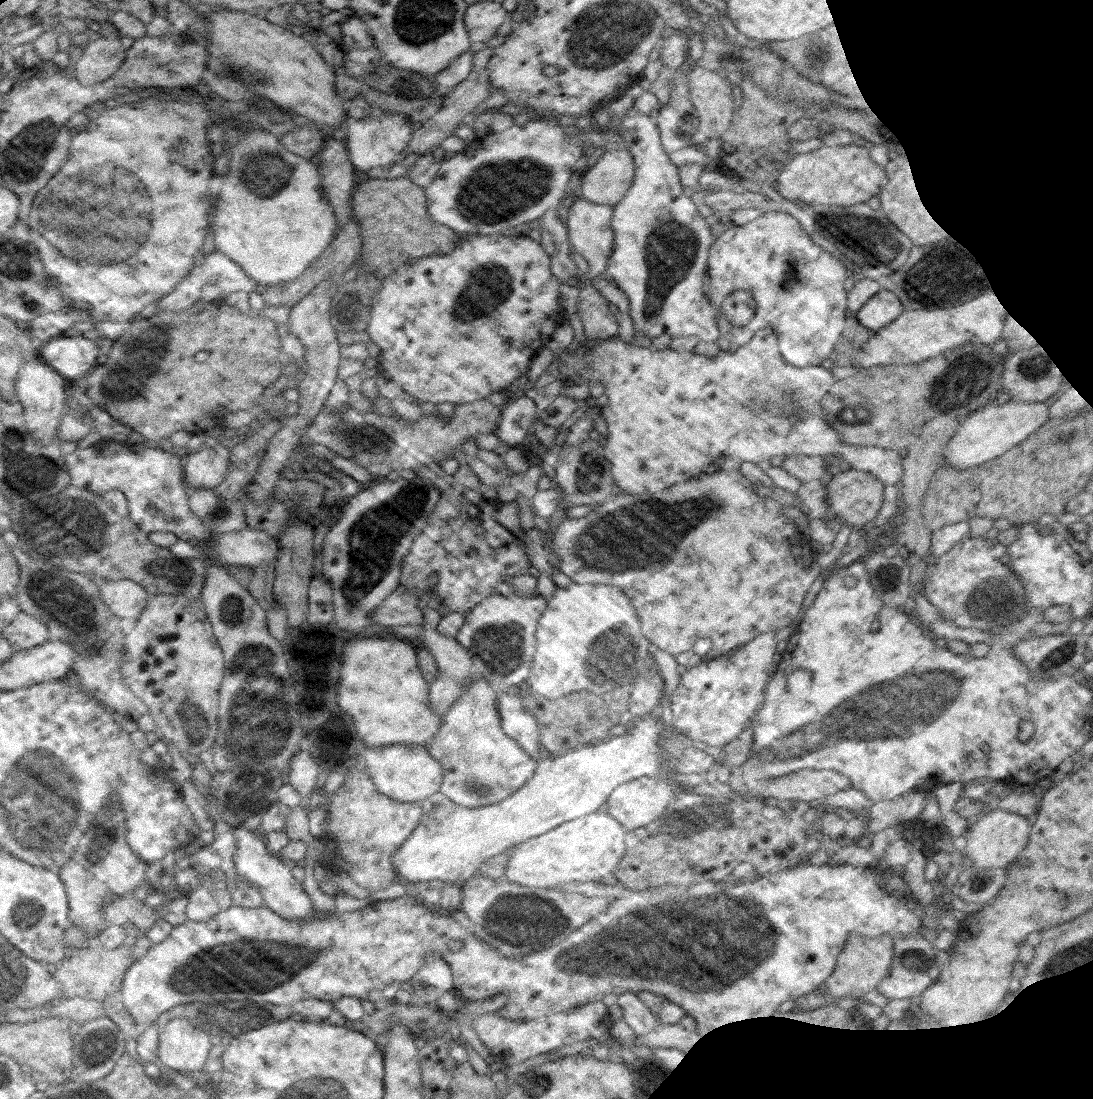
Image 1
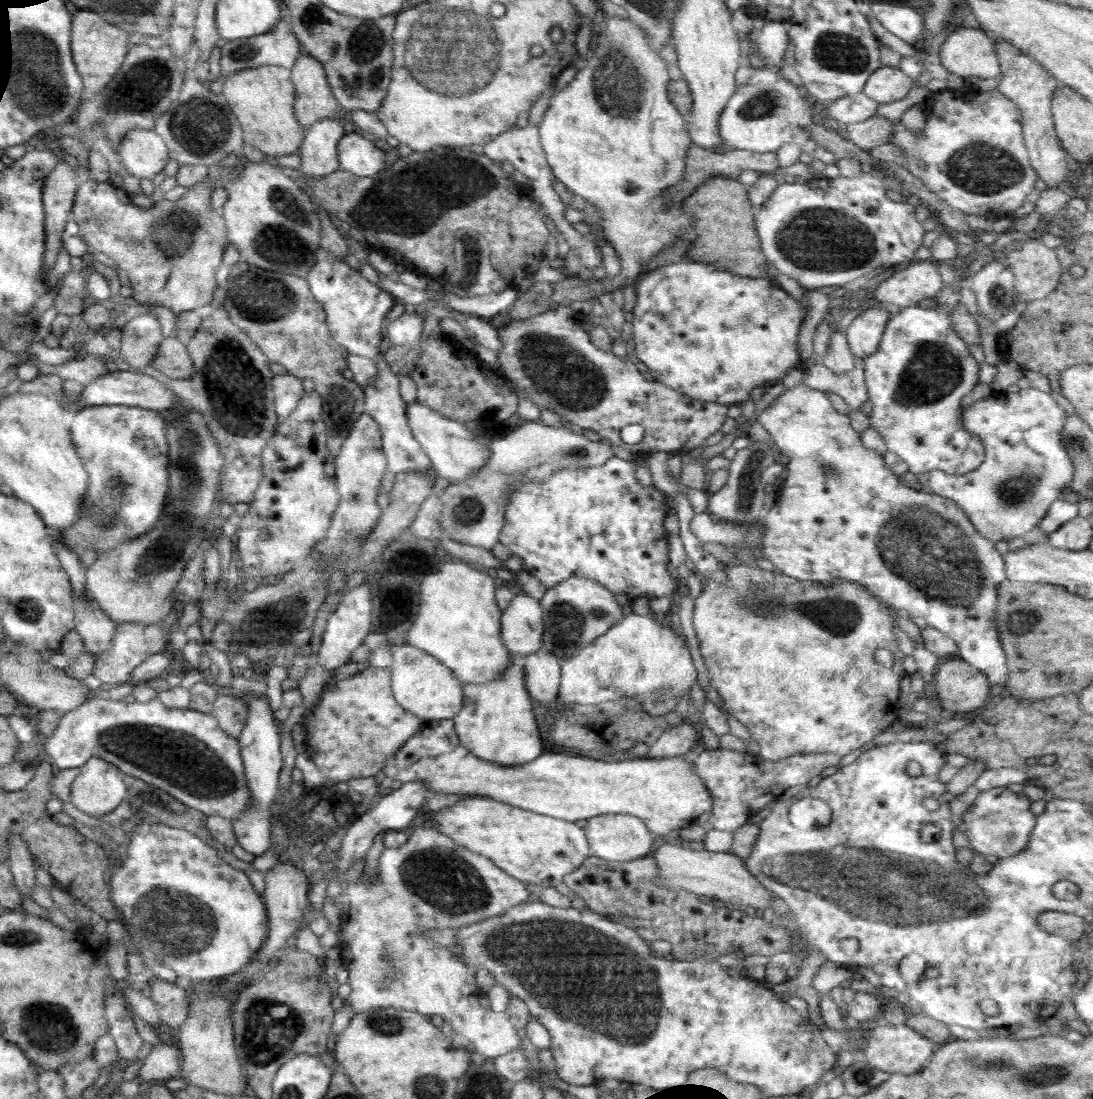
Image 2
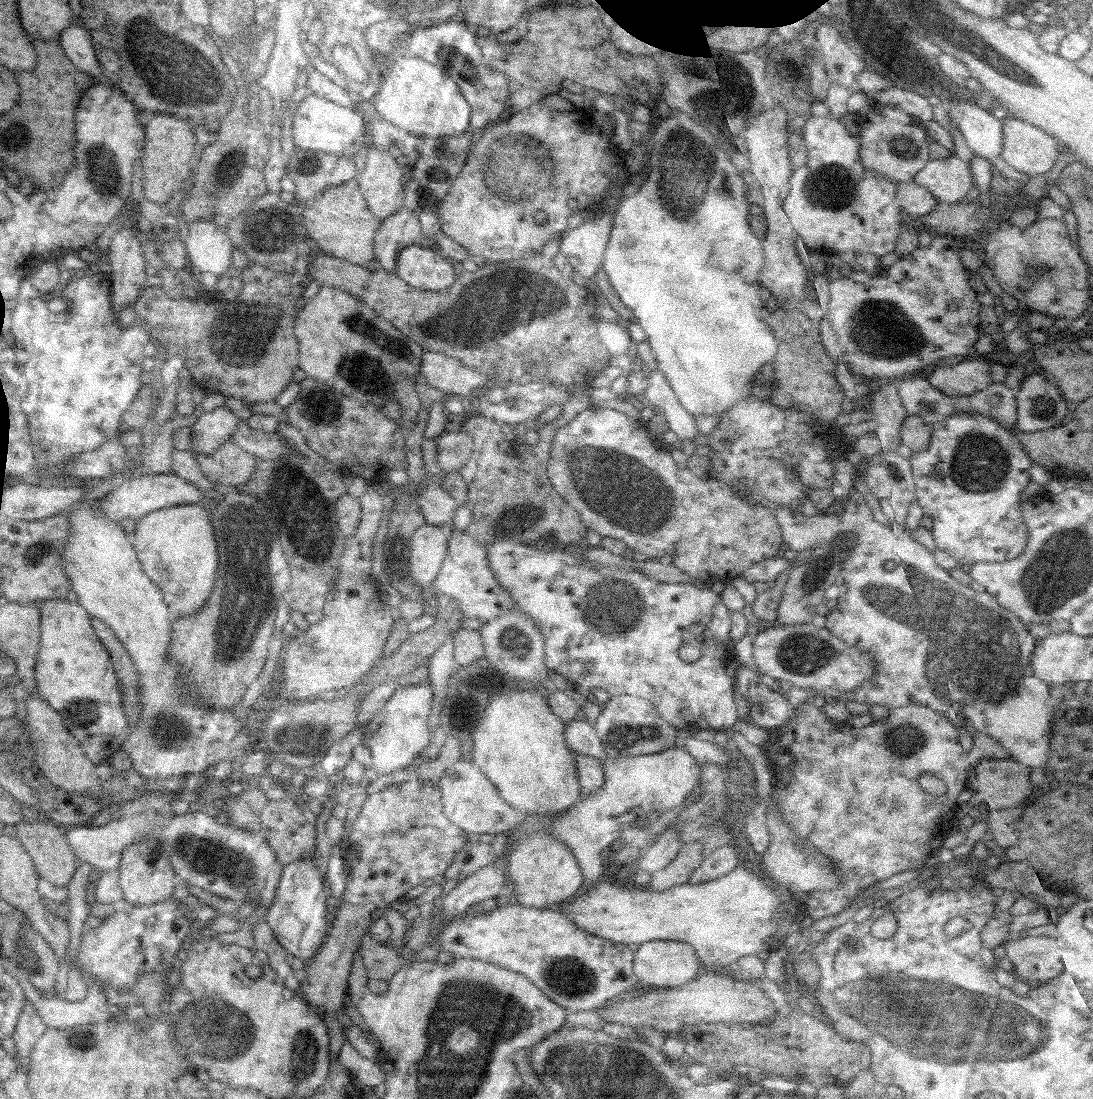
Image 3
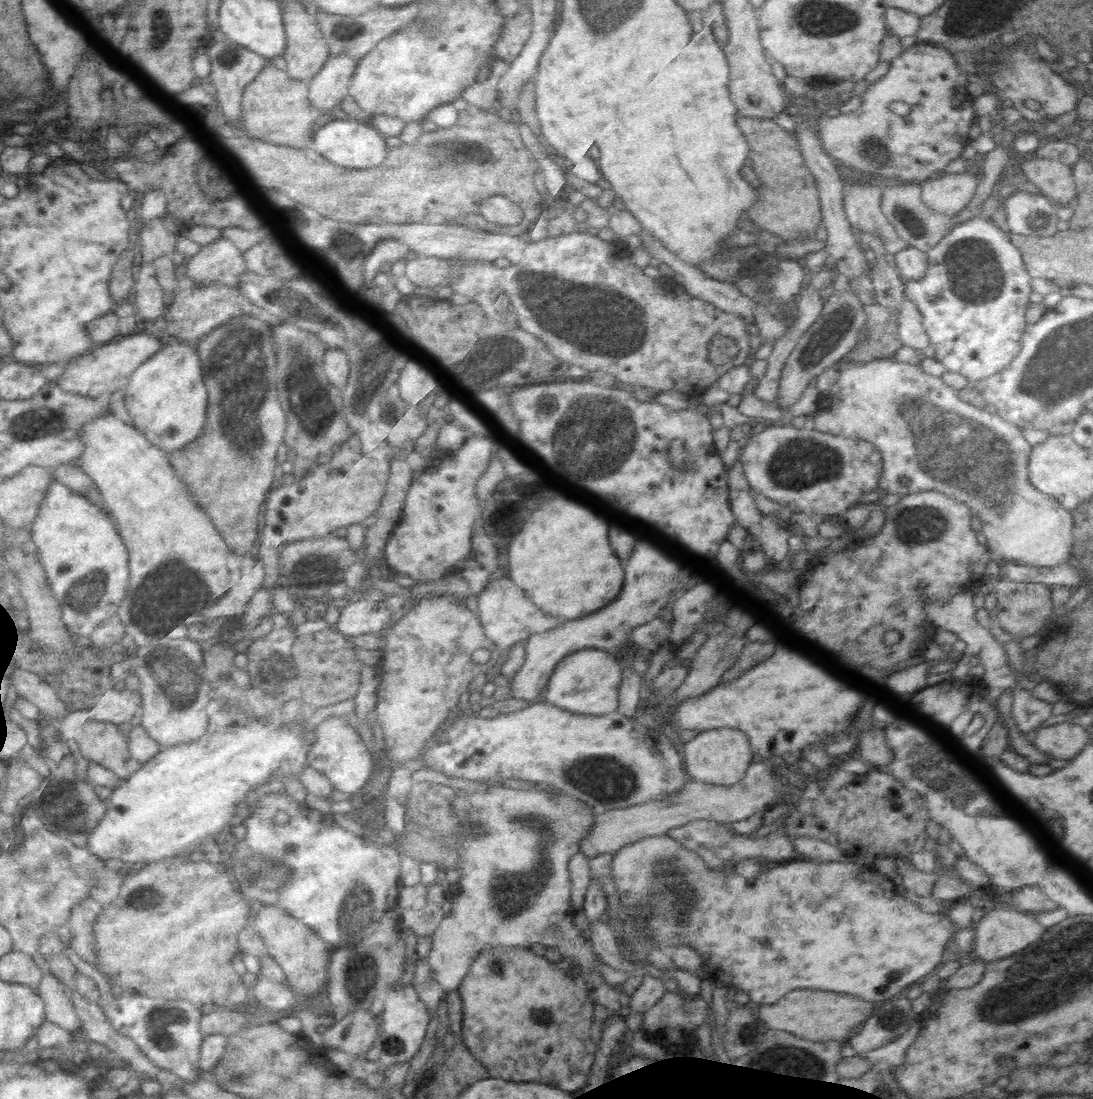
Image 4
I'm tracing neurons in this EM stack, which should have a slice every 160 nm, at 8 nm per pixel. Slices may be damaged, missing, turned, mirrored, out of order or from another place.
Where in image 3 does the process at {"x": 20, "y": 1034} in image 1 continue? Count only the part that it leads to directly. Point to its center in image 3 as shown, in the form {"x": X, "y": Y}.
{"x": 54, "y": 858}

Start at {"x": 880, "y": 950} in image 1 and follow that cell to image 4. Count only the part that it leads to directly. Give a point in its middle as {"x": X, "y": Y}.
{"x": 817, "y": 1016}

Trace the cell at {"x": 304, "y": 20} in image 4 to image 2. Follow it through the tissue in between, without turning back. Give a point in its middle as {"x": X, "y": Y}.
{"x": 316, "y": 101}

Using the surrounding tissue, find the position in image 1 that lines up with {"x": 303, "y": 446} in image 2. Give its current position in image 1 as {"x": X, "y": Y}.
{"x": 174, "y": 634}

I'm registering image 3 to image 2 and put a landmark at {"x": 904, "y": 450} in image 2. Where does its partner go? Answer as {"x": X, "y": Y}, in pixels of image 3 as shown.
{"x": 948, "y": 544}

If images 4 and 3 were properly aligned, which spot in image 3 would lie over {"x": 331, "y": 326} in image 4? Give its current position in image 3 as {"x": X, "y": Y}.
{"x": 341, "y": 490}

